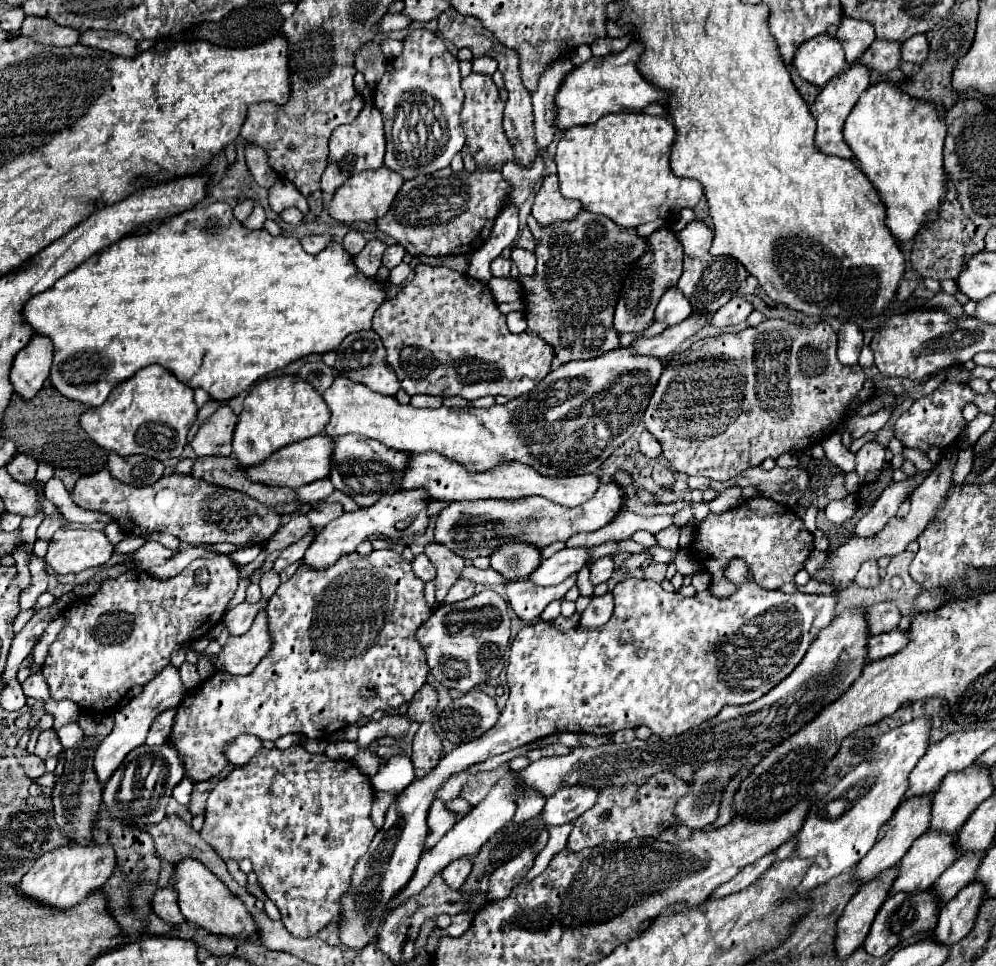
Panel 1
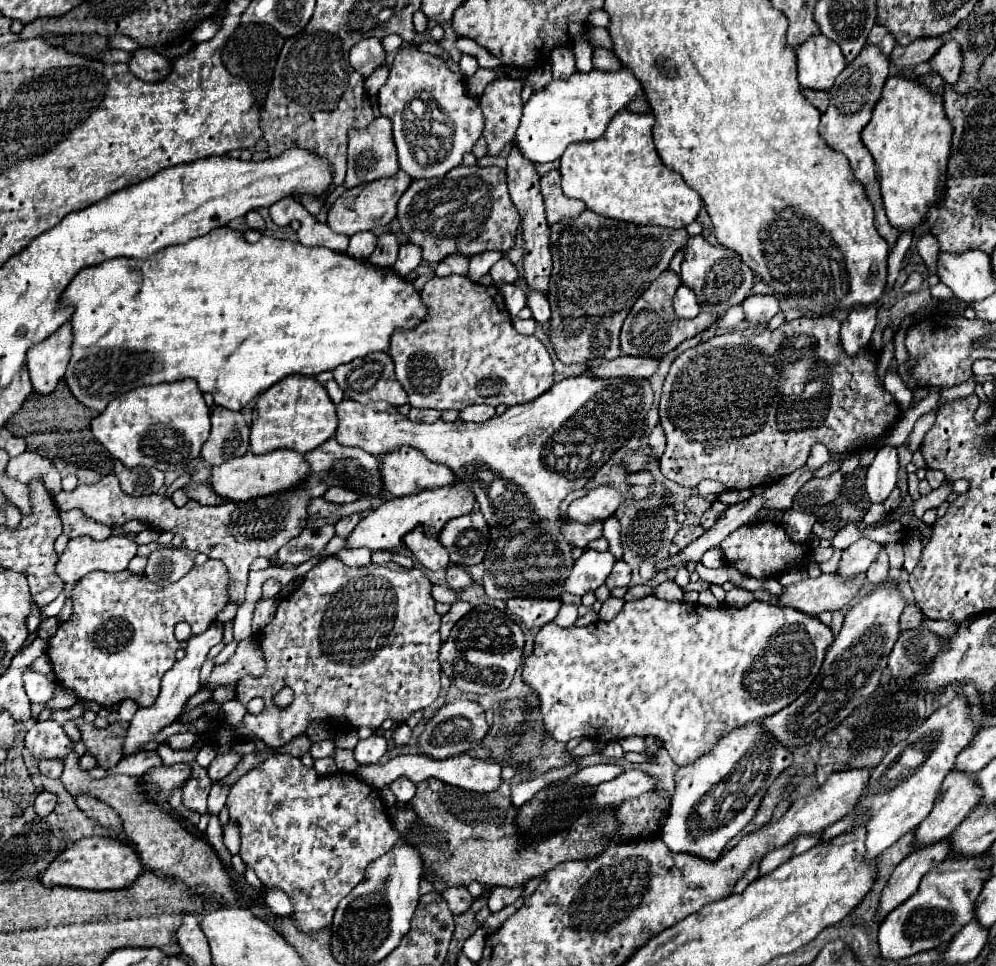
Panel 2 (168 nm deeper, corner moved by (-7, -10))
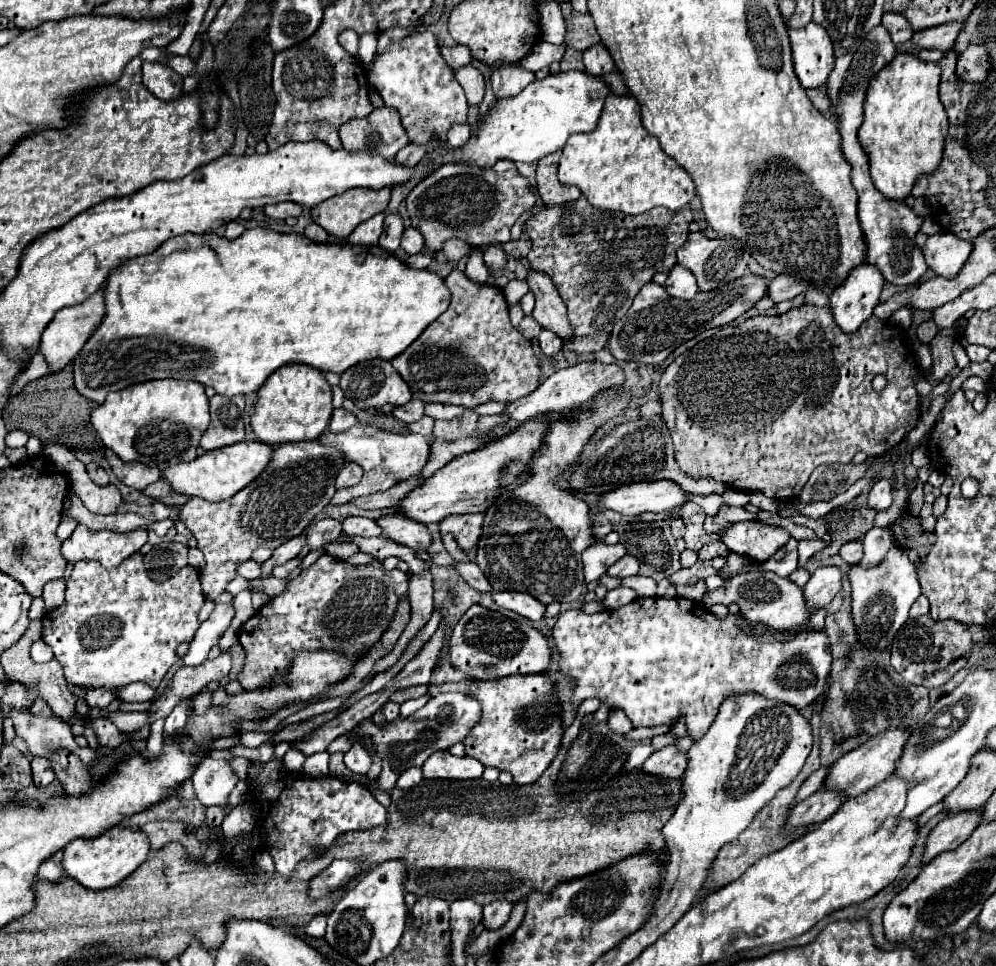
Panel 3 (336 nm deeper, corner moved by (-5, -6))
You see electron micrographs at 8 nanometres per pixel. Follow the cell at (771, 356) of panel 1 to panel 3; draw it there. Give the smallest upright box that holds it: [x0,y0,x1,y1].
[660,305,922,503]

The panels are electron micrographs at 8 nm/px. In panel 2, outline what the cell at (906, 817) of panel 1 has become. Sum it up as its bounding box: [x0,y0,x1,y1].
[912,773,980,849]

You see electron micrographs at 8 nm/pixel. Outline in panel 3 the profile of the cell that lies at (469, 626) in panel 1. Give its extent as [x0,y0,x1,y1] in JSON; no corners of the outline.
[450,605,552,679]

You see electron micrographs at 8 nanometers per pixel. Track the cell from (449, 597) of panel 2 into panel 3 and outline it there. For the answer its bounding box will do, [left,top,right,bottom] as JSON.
[350,537,426,573]

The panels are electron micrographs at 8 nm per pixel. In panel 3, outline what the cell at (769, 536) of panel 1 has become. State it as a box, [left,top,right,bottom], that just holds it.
[722,521,790,563]

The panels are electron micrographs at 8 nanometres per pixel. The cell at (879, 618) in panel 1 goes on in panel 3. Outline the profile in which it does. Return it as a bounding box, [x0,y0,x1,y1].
[910,595,930,617]

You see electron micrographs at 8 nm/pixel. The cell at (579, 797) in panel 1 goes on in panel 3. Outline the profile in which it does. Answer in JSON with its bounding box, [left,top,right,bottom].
[642,745,686,777]

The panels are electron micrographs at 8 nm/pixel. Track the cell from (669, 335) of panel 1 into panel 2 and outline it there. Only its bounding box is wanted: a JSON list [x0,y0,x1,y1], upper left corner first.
[588,355,660,379]

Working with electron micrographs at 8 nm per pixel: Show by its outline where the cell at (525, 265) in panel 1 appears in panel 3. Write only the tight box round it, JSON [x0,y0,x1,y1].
[538,329,562,359]

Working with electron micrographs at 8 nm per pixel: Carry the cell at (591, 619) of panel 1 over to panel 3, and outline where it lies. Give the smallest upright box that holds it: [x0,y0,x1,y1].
[604,587,638,609]

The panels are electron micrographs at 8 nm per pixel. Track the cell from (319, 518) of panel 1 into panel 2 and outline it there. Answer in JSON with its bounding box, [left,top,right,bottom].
[336,515,360,539]

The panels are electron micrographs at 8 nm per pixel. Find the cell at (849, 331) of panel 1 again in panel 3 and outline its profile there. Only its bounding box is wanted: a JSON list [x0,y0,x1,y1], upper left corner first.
[830,263,882,333]

